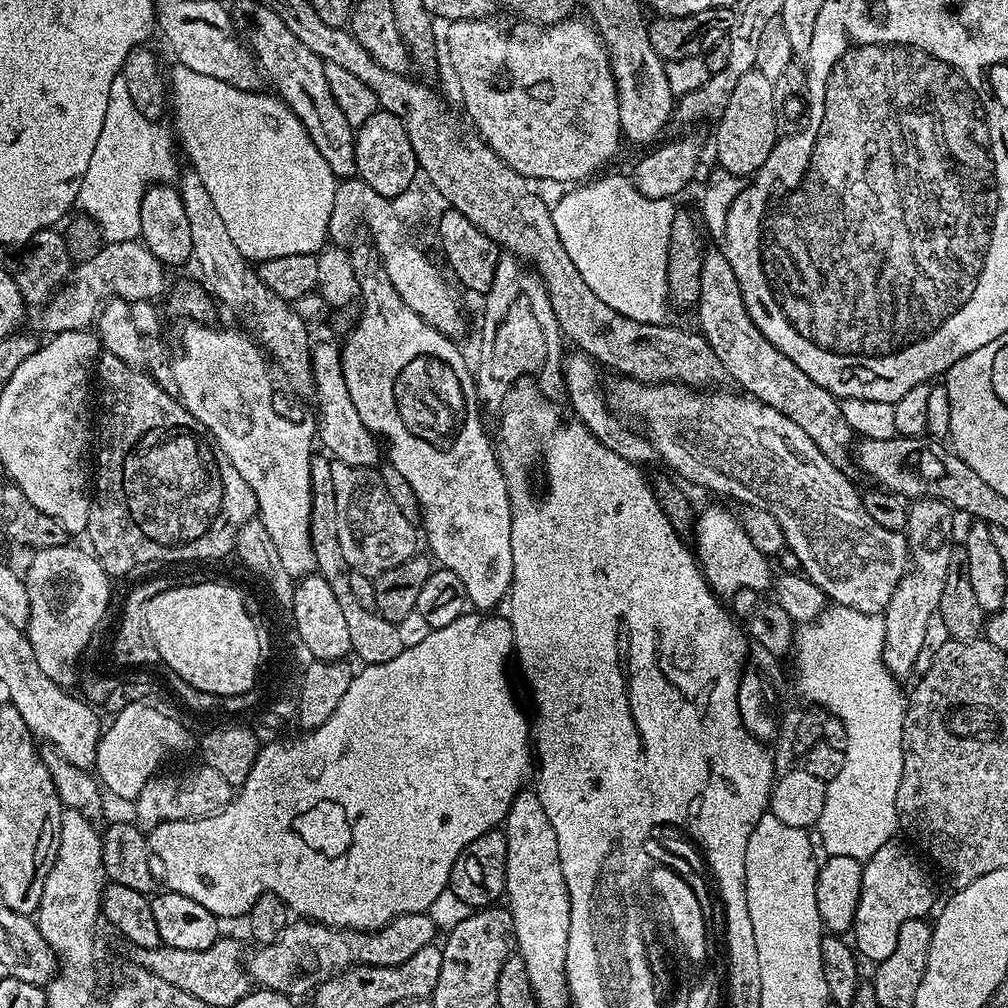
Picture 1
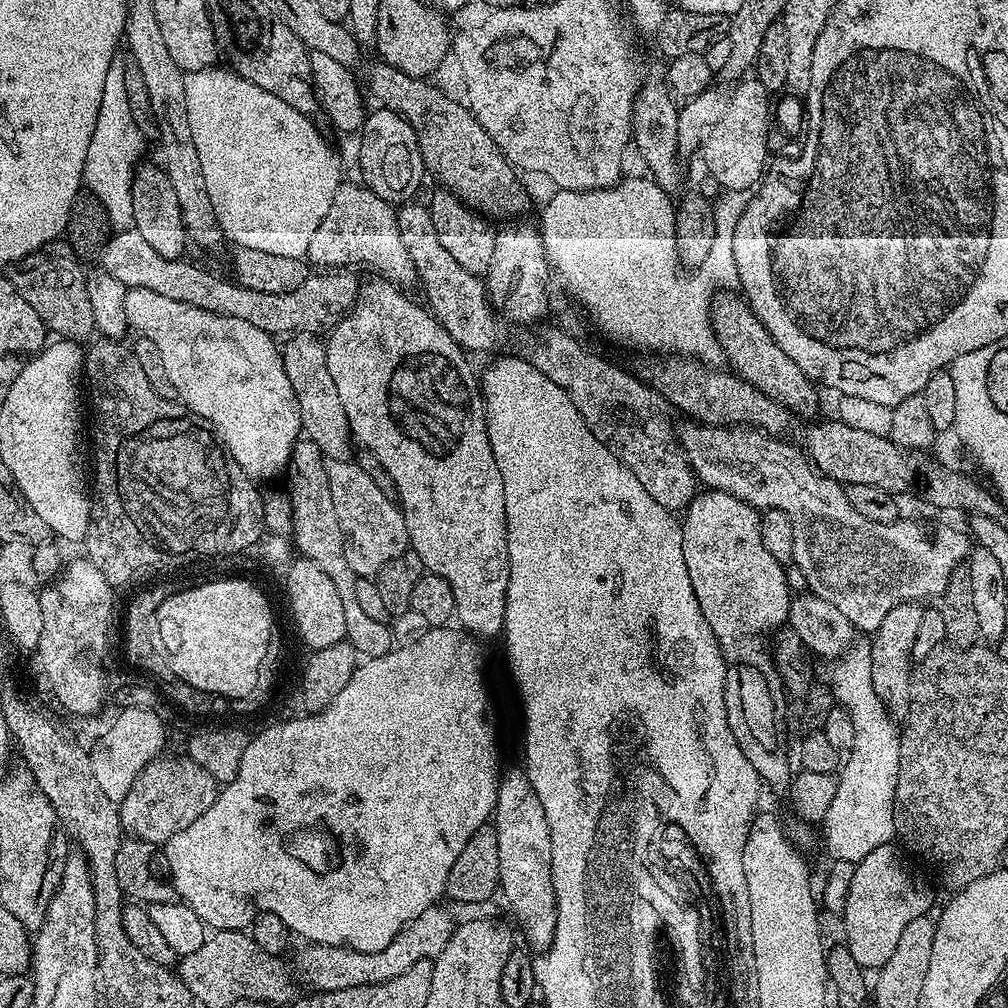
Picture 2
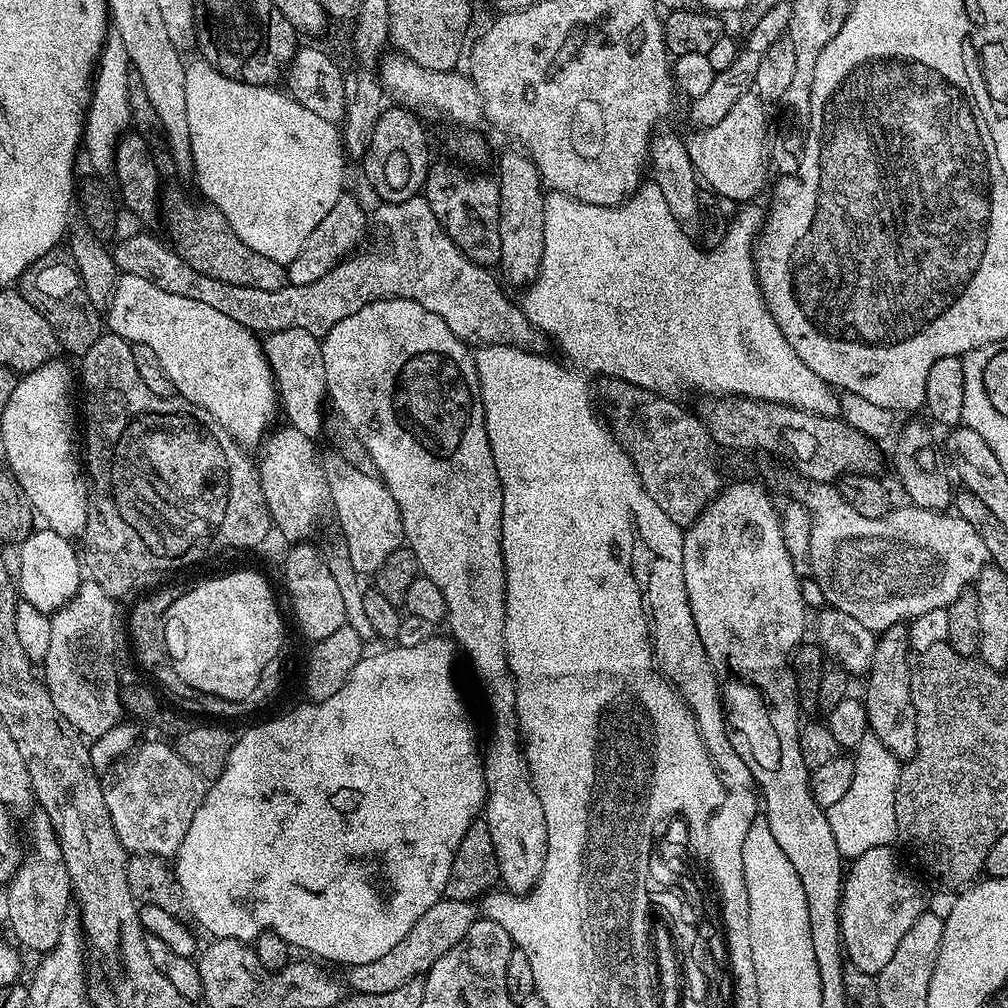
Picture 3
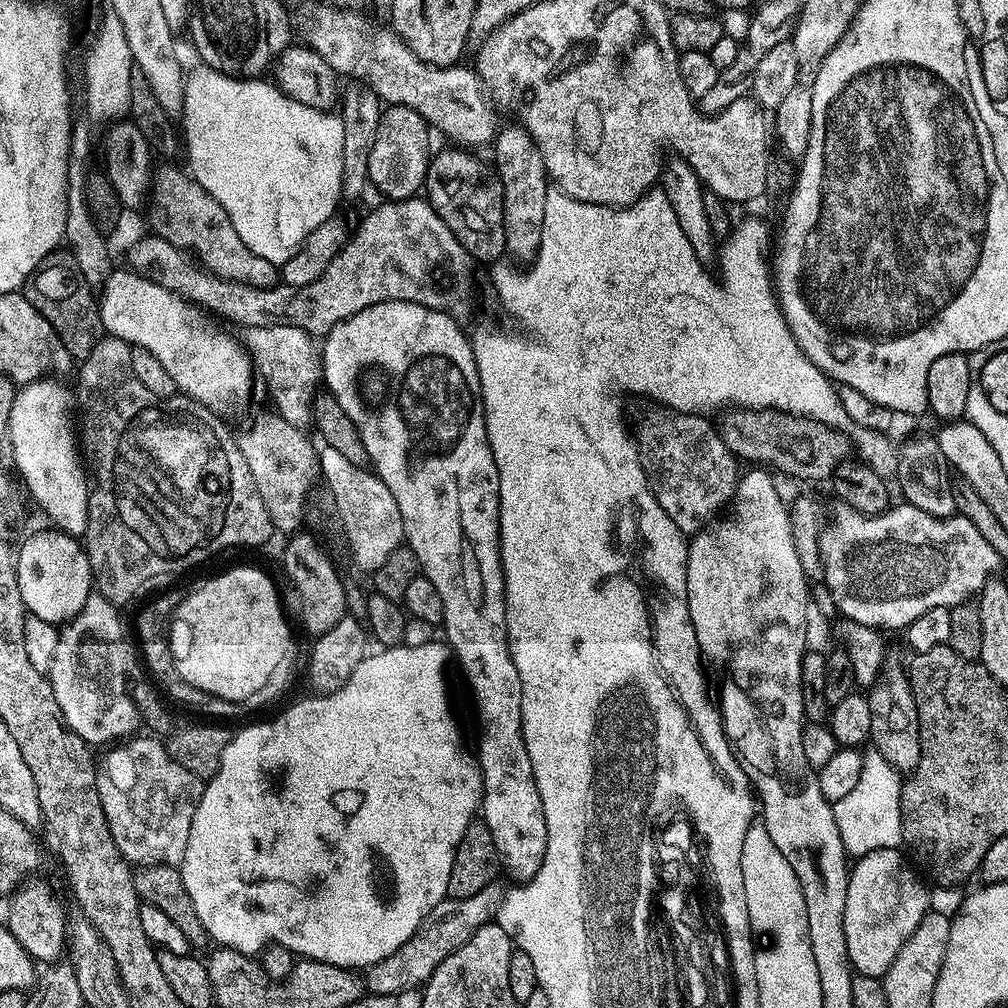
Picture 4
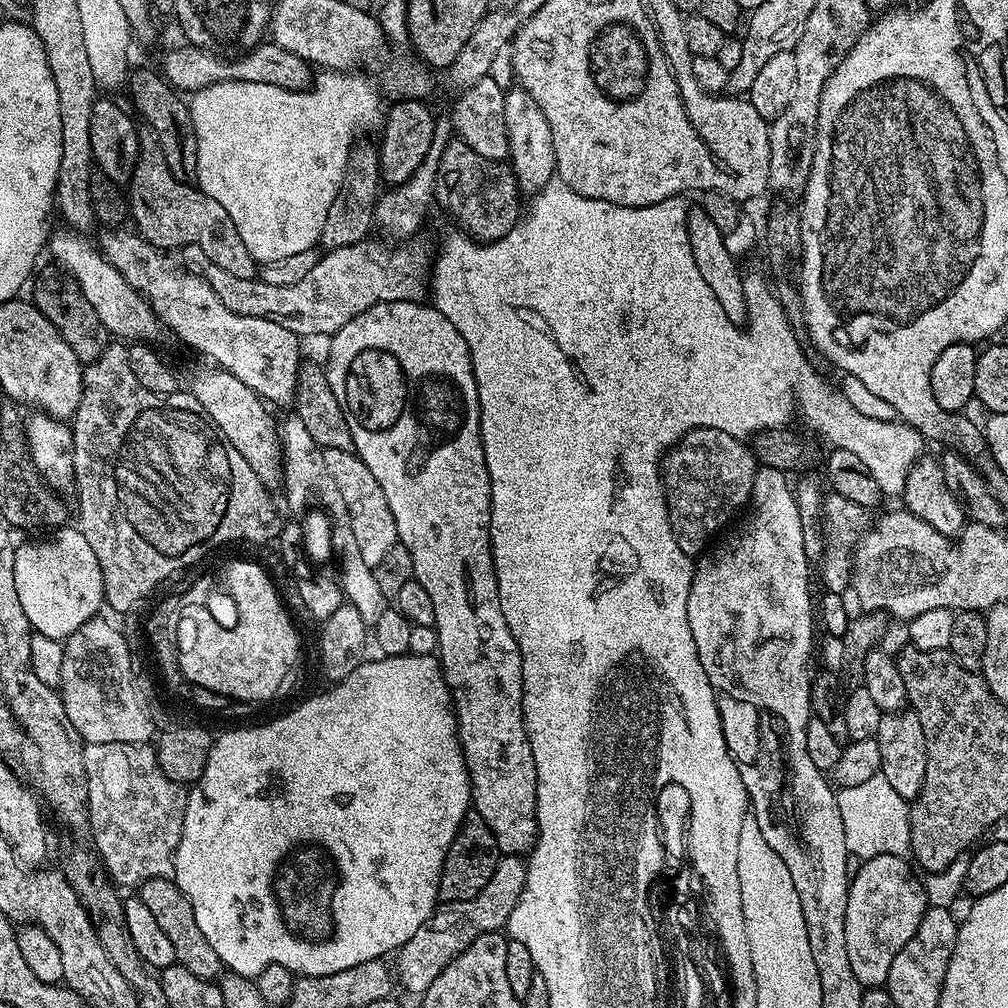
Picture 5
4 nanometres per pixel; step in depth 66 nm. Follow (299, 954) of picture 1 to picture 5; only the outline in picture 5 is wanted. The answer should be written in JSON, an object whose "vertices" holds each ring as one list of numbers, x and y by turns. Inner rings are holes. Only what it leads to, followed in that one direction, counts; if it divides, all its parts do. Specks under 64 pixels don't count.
{"vertices":[[501,855,498,866,494,870,494,878,490,878,490,882,486,882,486,886,482,886,479,894,462,902,441,903,433,911,432,917,422,926,418,926,418,930,414,930,414,938,407,940,395,953,394,976,399,987,401,984,408,992,423,994,430,986,430,982,434,982,434,978,438,978,438,974,442,974,442,970,446,970,446,966,450,966,450,962,454,958,458,958,458,954,462,954,462,950,466,950,466,946,470,946,470,942,474,942,474,938,487,932,501,931,507,925,514,906,518,906,518,898,522,894,527,877,528,870,525,861,520,856]]}

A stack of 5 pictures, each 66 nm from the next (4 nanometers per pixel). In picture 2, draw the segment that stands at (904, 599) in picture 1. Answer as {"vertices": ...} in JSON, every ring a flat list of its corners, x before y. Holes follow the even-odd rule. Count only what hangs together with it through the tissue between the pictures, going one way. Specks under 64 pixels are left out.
{"vertices":[[919,603,899,604,886,618,882,618,882,626,878,626,871,637,872,645,872,681,882,702,887,706,893,717,900,718,908,711,910,686,912,685,912,669,914,656,912,651,916,648,916,639,925,631,922,626,924,608]]}

